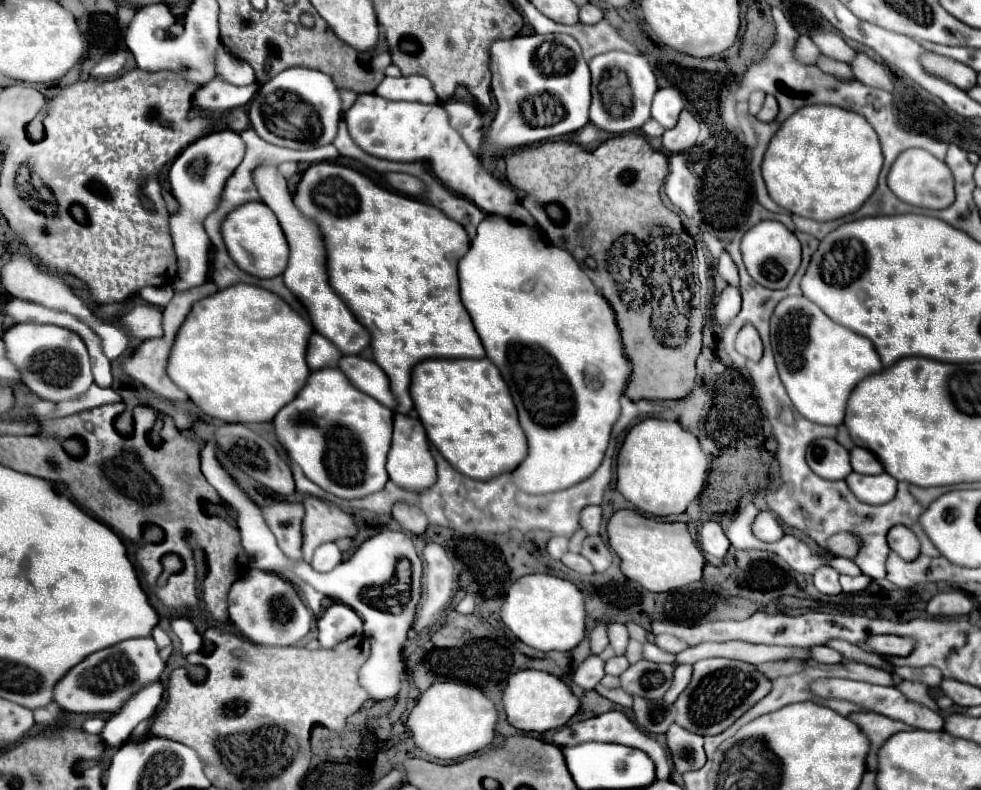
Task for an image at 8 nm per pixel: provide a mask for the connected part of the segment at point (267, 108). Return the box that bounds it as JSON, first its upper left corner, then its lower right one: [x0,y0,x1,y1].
[250,67,342,149]

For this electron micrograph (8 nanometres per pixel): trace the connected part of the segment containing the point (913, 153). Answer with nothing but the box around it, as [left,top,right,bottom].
[888,149,954,209]

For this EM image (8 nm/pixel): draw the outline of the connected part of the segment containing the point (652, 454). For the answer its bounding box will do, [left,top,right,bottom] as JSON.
[618,417,708,515]

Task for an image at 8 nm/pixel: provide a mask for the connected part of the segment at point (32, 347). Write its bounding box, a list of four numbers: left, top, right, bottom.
[2,323,92,403]

